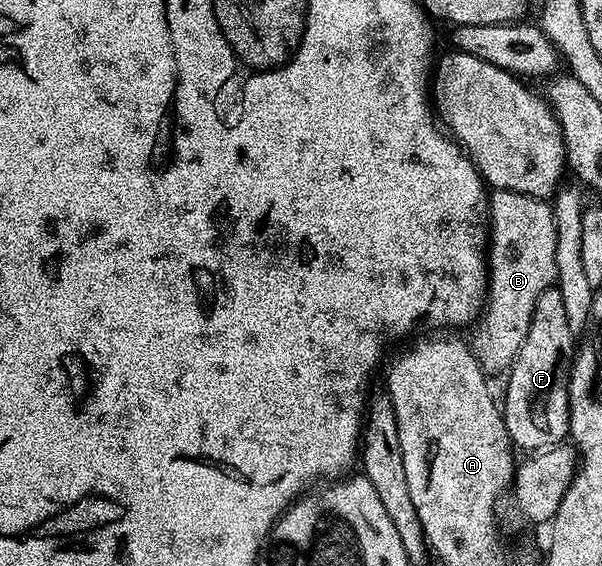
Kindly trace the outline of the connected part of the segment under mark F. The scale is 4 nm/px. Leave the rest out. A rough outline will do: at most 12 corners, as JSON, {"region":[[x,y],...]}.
{"region":[[542,292],[506,374],[502,413],[524,452],[568,433],[574,331]]}

